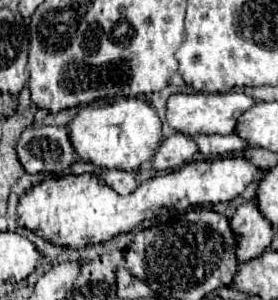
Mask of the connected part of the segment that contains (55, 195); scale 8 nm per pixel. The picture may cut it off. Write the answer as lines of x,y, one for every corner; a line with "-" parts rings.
223,157
189,163
167,175
143,181
133,193
121,197
101,177
93,173
47,177
27,189
17,203
17,225
33,231
45,241
61,247
81,249
127,233
145,219
153,219
161,209
187,209
191,205
215,205
235,199
253,181
257,169
245,157

